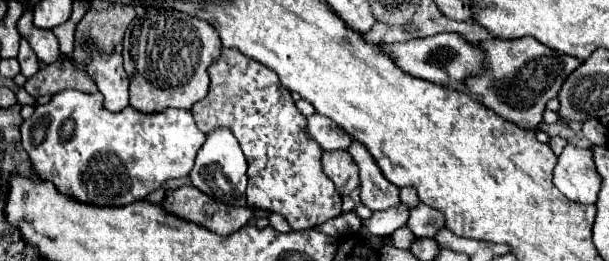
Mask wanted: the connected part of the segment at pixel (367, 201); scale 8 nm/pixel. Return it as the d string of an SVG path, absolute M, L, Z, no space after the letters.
M353 140L349 152L355 158L359 172L361 172L361 202L363 202L363 206L367 206L373 212L399 206L401 204L399 188L395 184L387 182L387 178L383 178L379 166L371 158L371 154L363 148L363 144Z

